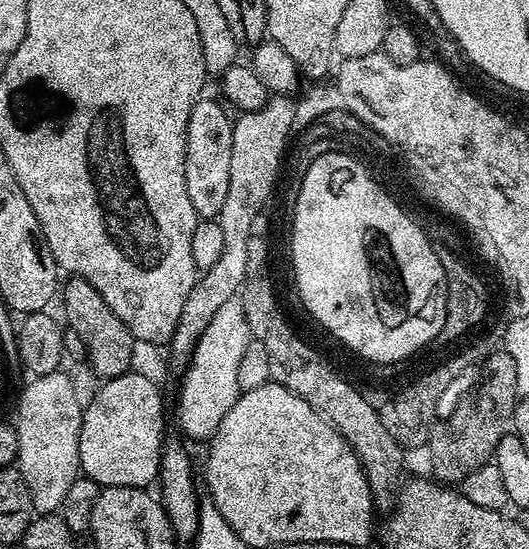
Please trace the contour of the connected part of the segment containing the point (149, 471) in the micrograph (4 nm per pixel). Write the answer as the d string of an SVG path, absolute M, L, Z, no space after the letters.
M123 373L102 382L95 398L86 402L81 423L79 468L100 487L147 489L156 484L165 444L163 393L158 384L144 375Z

